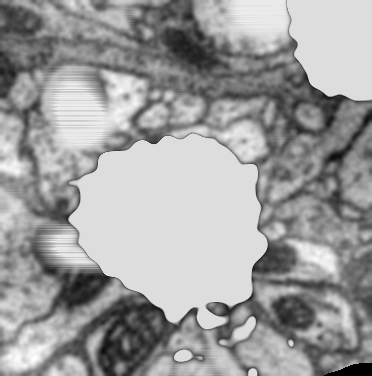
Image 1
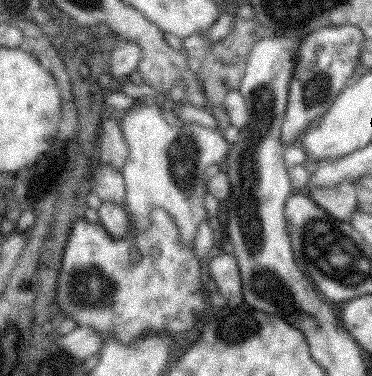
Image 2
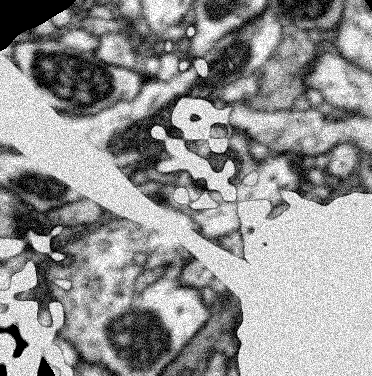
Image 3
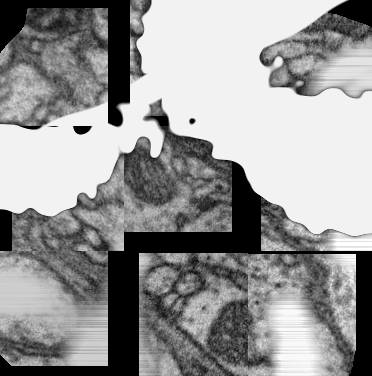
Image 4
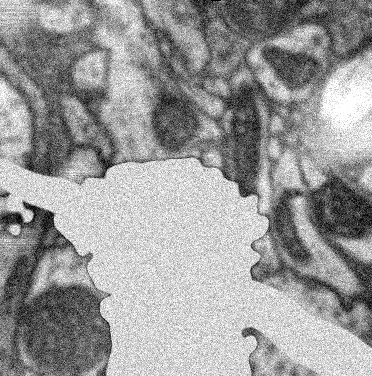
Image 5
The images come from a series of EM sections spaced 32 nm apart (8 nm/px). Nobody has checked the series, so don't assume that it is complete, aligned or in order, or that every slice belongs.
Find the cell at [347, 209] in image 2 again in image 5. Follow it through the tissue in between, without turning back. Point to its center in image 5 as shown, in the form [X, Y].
[313, 175]

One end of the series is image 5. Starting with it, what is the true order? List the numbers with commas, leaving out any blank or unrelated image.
5, 4, 3, 1, 2

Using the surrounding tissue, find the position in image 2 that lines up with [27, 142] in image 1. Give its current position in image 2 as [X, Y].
[130, 344]

